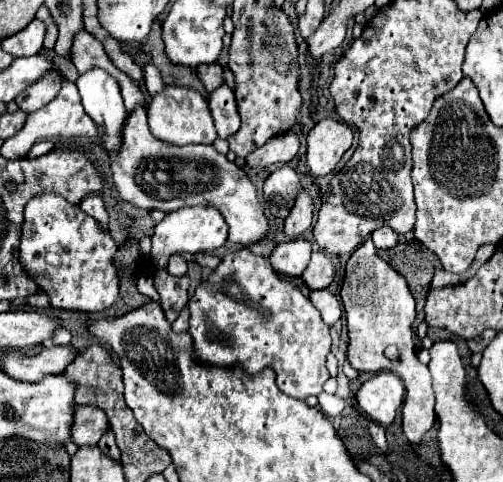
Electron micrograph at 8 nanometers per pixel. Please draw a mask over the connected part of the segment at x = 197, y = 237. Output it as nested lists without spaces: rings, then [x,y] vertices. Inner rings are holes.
[[[181,207],[169,215],[161,223],[155,225],[153,235],[153,251],[151,261],[157,269],[167,265],[167,259],[173,253],[205,253],[221,247],[227,241],[227,223],[223,221],[223,215],[215,207]]]

